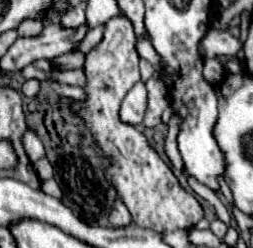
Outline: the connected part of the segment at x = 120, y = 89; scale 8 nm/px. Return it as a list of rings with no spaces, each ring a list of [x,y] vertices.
[[[115,16],[105,24],[103,40],[87,54],[85,74],[87,74],[87,100],[77,102],[77,114],[87,122],[91,134],[103,148],[105,156],[113,160],[107,170],[107,178],[115,182],[119,198],[131,212],[131,218],[137,226],[149,228],[155,232],[187,228],[191,230],[201,218],[203,208],[193,194],[185,192],[171,168],[159,158],[159,154],[147,144],[145,136],[137,132],[131,124],[119,120],[119,104],[125,94],[139,82],[139,56],[135,52],[135,32],[133,24],[125,16]]]

